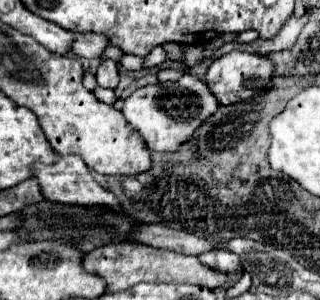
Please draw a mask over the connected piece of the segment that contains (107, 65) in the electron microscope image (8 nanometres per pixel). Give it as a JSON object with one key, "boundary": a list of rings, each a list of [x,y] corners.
{"boundary":[[[104,60],[96,72],[96,80],[98,80],[98,86],[102,88],[116,88],[118,86],[118,68],[116,68],[116,62],[114,60]]]}

